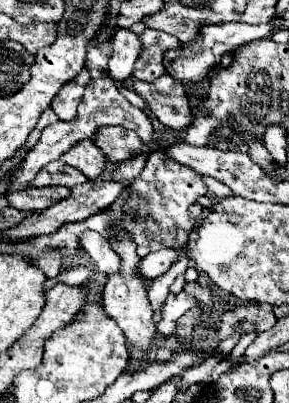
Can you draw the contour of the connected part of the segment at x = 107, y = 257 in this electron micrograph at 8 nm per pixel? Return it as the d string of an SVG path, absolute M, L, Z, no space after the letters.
M87 230L87 232L83 232L79 236L79 244L81 244L83 252L87 252L89 260L93 262L93 266L101 274L109 276L109 274L115 274L119 270L121 258L111 250L109 242L101 234L95 234L95 232Z

